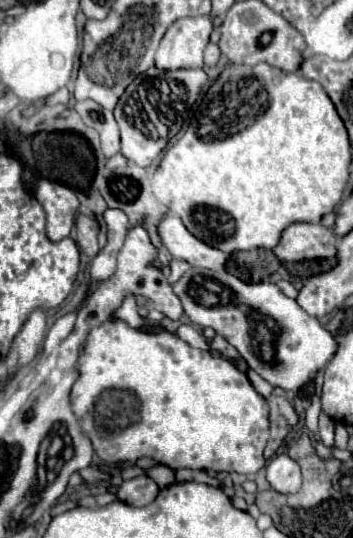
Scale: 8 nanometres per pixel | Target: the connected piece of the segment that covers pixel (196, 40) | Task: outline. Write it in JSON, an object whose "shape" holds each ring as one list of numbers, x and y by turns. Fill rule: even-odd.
{"shape":[[209,16,181,18,169,26,159,50,155,66,161,70,203,68,203,50,209,42,213,22]]}

